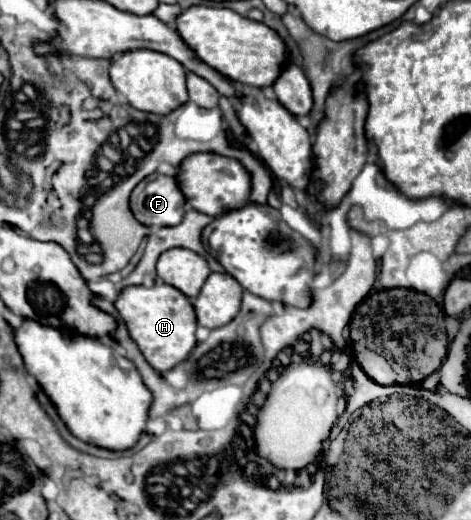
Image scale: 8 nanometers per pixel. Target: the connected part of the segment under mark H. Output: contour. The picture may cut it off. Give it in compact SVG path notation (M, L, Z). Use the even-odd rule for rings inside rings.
M156 283L154 287L144 287L144 285L126 287L116 301L116 309L126 321L128 331L132 339L138 343L146 361L160 373L166 373L178 363L182 363L198 343L196 339L198 323L196 323L194 305L180 289L172 285Z

